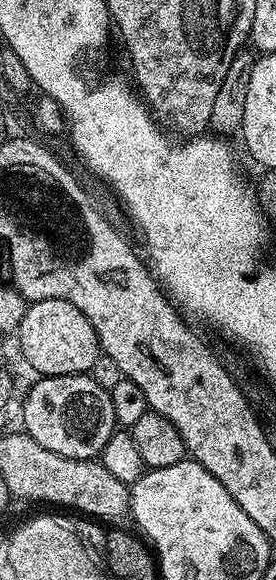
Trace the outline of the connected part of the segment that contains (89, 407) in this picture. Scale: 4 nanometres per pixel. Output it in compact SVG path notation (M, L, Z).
M90 373L70 374L69 376L43 376L27 390L27 399L23 402L22 429L42 448L55 452L58 456L75 458L77 461L98 459L102 455L105 444L109 444L109 436L117 432L117 423L113 416L113 400L111 391L102 386Z

